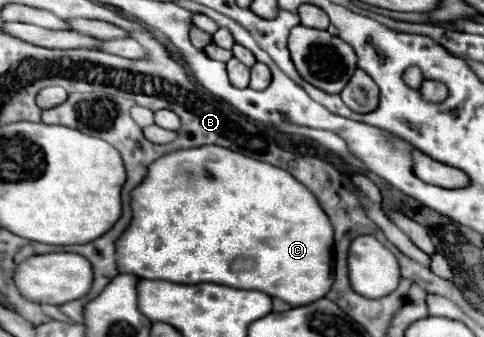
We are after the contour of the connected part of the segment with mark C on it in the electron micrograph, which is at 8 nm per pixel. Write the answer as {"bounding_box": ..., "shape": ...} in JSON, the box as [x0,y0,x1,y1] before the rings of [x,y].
{"bounding_box":[116,146,332,306],"shape":[[[200,146],[170,152],[150,166],[140,188],[132,192],[132,222],[118,240],[116,262],[120,272],[140,278],[178,284],[214,282],[260,290],[292,306],[304,306],[324,298],[328,288],[332,288],[332,236],[332,222],[316,196],[290,172],[222,146]]]}

